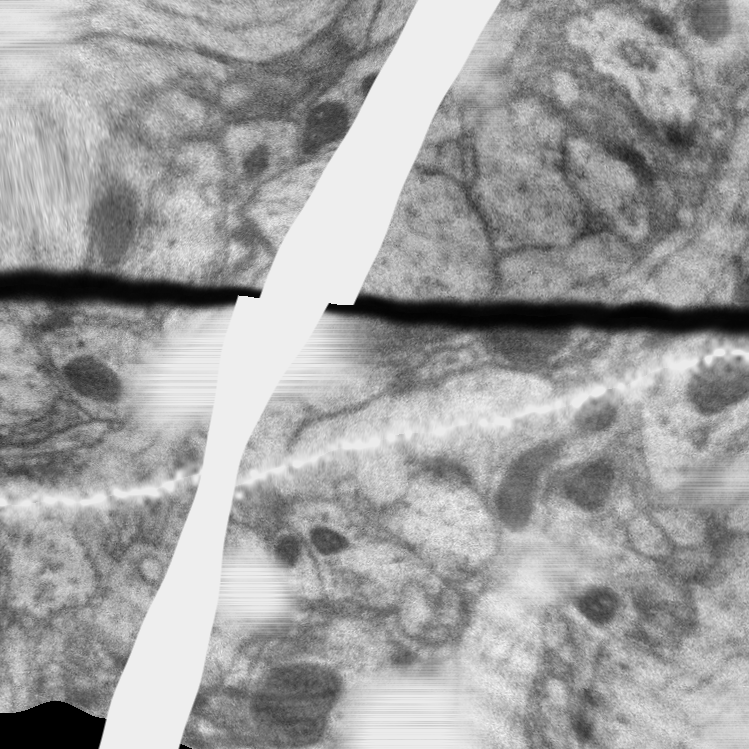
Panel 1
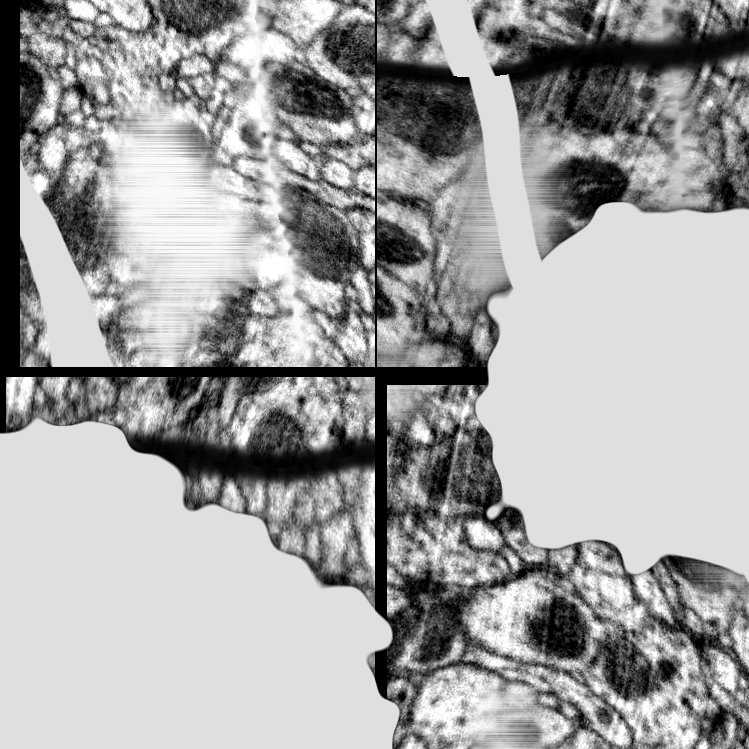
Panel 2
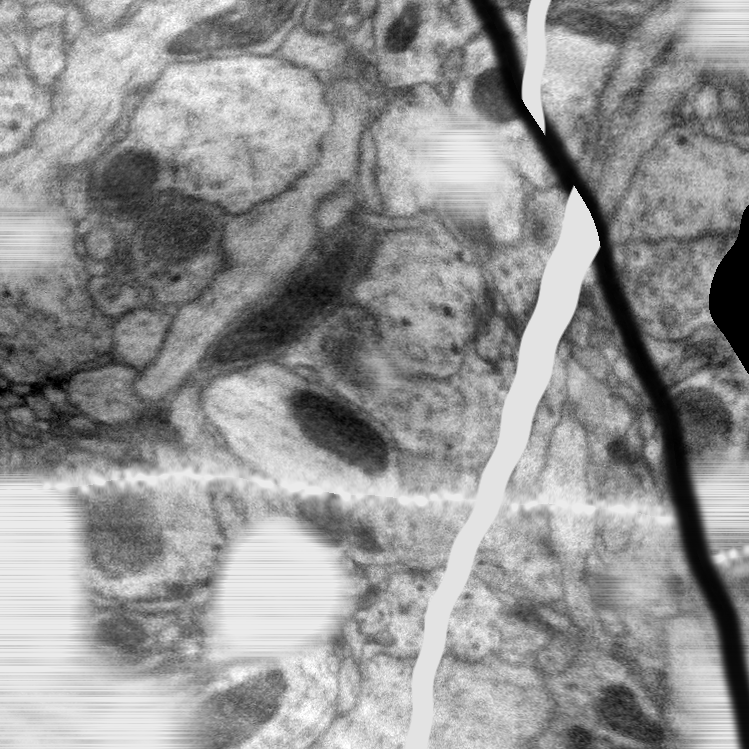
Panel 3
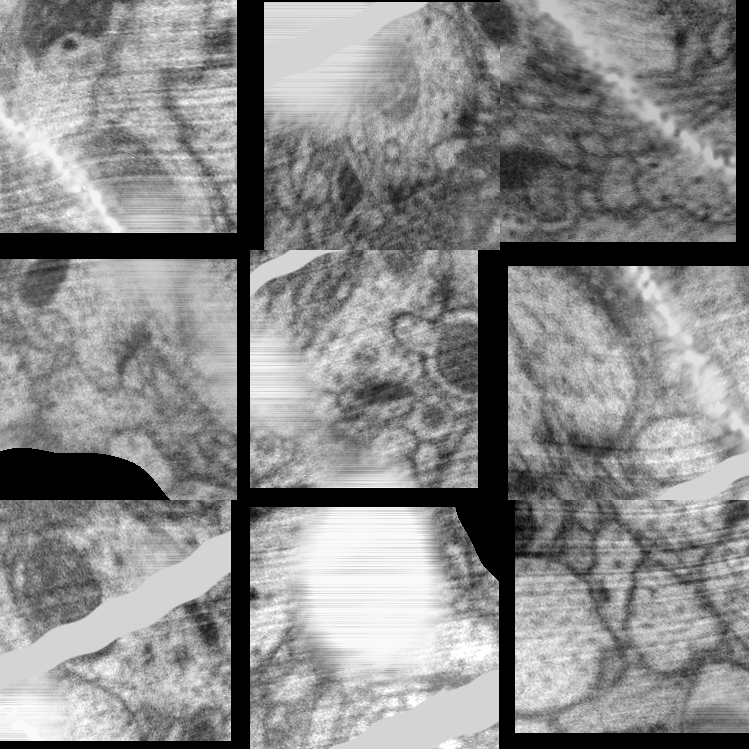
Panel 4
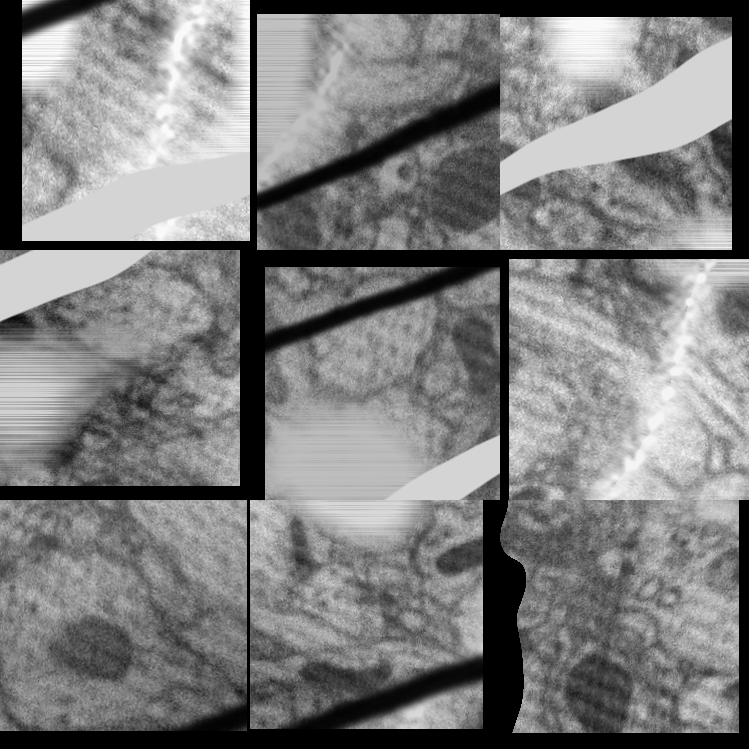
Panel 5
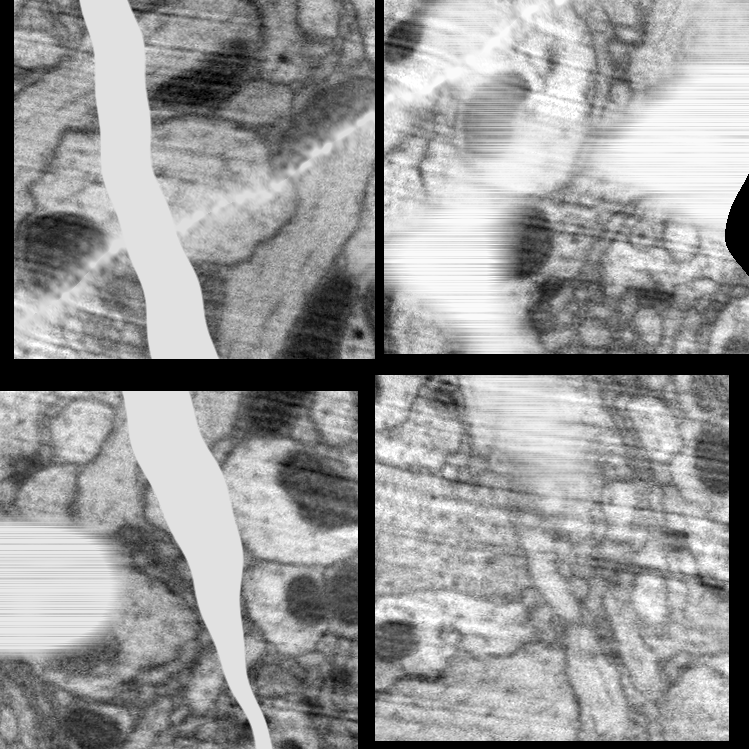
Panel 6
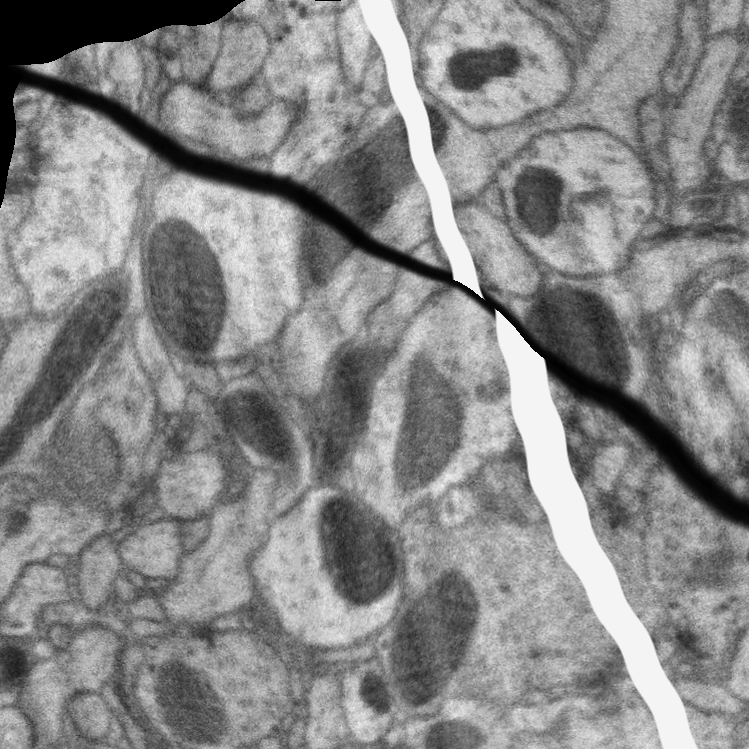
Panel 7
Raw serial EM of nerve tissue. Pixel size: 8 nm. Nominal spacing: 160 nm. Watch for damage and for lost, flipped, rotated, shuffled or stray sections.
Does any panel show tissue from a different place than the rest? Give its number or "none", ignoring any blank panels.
2

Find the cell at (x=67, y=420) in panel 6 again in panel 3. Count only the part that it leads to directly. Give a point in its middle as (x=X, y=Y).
(x=143, y=332)

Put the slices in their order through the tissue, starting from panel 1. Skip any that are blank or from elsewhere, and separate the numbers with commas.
1, 5, 4, 3, 6, 7

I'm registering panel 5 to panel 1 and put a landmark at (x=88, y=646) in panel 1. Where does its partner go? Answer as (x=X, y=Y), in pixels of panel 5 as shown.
(x=628, y=528)

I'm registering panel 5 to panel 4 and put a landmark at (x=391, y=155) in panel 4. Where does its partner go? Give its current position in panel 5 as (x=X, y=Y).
(x=678, y=553)

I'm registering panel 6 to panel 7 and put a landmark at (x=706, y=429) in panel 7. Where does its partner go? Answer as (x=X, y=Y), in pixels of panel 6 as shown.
(x=624, y=288)

